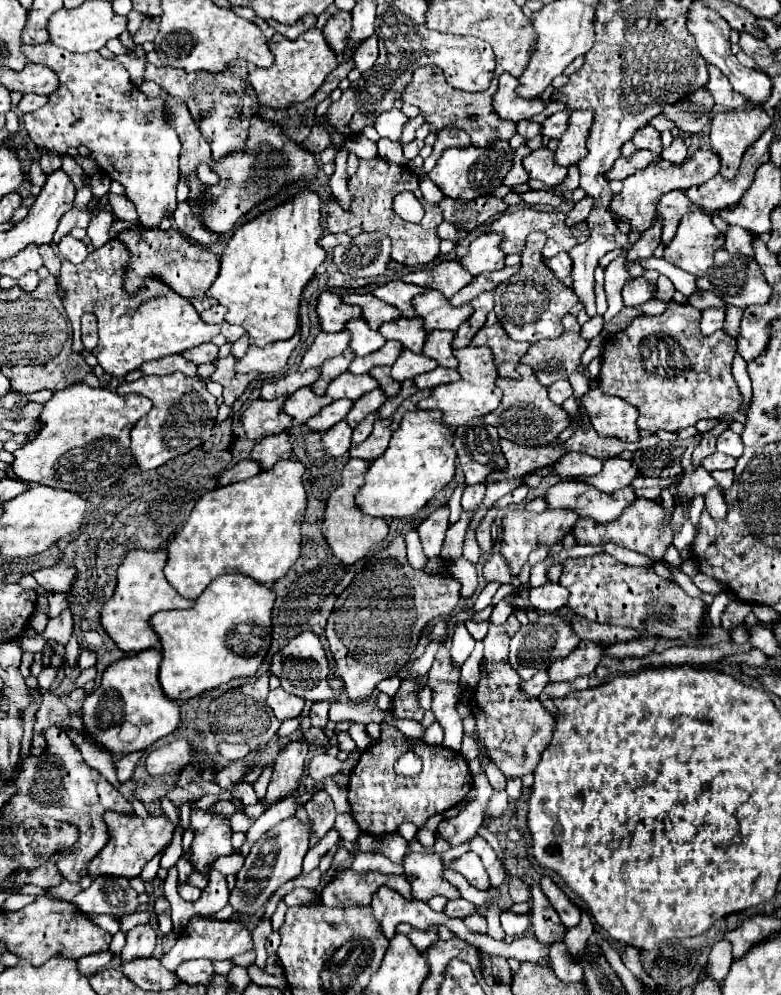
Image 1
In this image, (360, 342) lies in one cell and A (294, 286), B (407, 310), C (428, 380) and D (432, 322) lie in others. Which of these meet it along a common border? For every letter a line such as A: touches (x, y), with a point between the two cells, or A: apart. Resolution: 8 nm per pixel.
A: apart
B: apart
C: apart
D: apart

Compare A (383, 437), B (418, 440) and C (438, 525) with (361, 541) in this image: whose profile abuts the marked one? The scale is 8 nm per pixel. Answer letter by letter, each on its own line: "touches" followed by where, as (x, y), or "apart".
A: touches (361, 458)
B: touches (357, 503)
C: apart

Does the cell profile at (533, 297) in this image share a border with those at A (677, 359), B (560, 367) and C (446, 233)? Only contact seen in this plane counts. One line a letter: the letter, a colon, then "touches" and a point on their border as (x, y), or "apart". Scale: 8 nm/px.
A: apart
B: touches (555, 337)
C: apart

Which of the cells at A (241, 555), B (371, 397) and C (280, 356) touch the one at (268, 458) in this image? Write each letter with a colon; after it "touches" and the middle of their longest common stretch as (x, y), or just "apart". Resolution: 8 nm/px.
A: touches (275, 463)
B: apart
C: apart

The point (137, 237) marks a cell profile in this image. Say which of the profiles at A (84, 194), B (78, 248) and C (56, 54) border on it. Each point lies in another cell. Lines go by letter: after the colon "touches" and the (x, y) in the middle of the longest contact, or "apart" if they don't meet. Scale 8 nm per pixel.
A: apart
B: apart
C: touches (148, 227)

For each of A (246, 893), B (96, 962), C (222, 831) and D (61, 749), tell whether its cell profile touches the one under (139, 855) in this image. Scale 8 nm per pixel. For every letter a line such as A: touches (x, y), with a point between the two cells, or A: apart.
A: apart
B: apart
C: apart
D: touches (108, 829)

